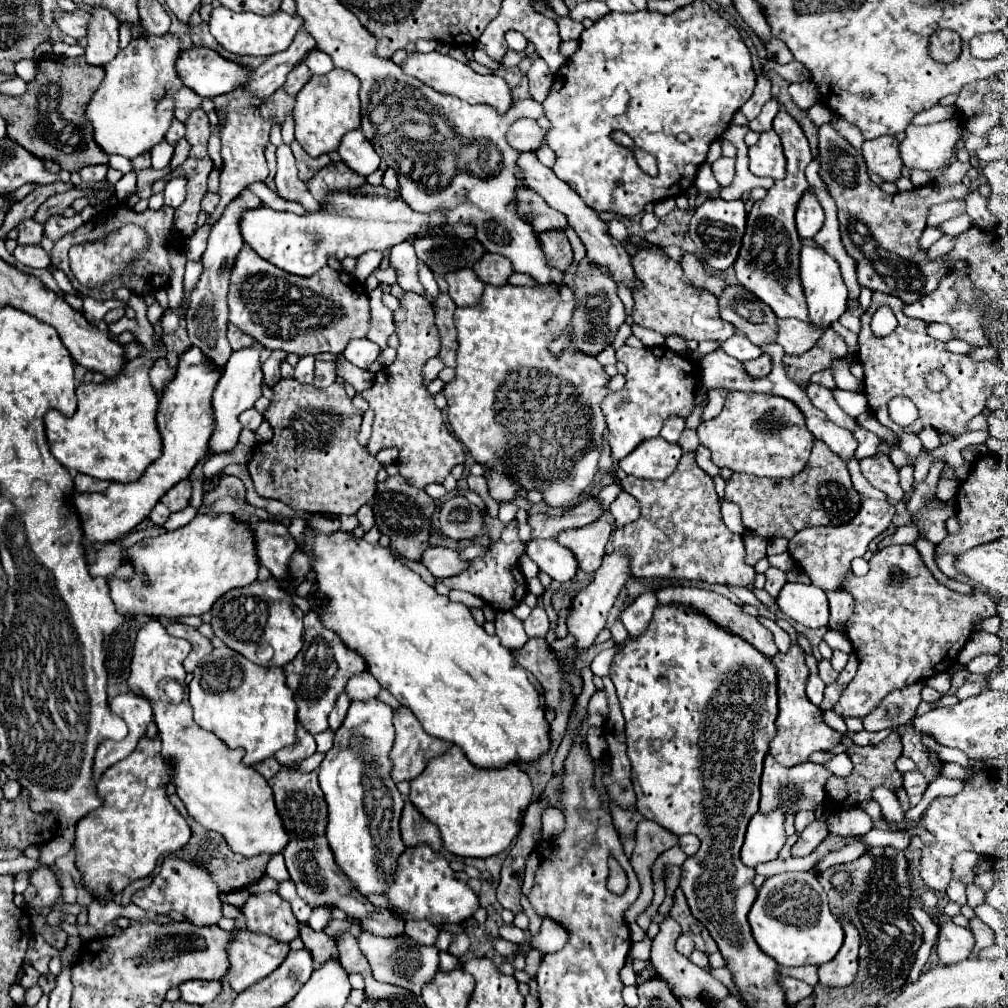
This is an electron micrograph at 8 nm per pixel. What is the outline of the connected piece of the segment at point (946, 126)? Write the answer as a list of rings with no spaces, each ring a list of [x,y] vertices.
[[[957,118],[927,126],[907,126],[905,140],[899,144],[903,164],[911,170],[941,170],[955,154],[955,144],[961,140],[961,130],[963,124]]]

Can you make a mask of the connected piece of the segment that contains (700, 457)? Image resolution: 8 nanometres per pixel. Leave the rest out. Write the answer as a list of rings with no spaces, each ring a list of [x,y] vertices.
[[[699,444],[699,448],[697,448],[697,464],[699,464],[709,476],[717,476],[717,474],[719,474],[719,468],[711,462],[711,452],[709,452],[707,446],[703,446],[703,444]]]

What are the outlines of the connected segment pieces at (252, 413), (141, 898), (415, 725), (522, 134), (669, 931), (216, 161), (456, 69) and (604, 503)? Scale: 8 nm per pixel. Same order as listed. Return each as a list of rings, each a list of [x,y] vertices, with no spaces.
[[[251,408],[251,410],[247,410],[247,412],[243,412],[243,414],[239,416],[239,422],[241,422],[243,428],[249,428],[249,430],[255,432],[255,430],[261,426],[263,416],[261,416],[255,408]]]
[[[167,856],[163,860],[161,872],[155,876],[151,886],[137,890],[131,896],[131,902],[137,904],[139,908],[147,910],[147,912],[175,910],[197,926],[211,926],[211,924],[217,924],[217,920],[223,918],[221,916],[219,890],[215,886],[215,880],[211,878],[211,874],[207,874],[207,870],[203,870],[201,866],[193,866],[191,862],[179,860],[179,858],[173,858],[173,856]]]
[[[403,706],[395,710],[393,726],[395,726],[395,744],[389,752],[389,758],[393,762],[391,768],[393,782],[417,778],[431,758],[441,756],[451,746],[451,742],[429,736],[421,728],[419,720],[411,714],[411,710]]]
[[[519,118],[507,130],[507,142],[511,148],[521,152],[533,152],[545,144],[545,130],[531,118]]]
[[[665,916],[665,920],[659,924],[659,934],[655,936],[653,948],[651,948],[651,964],[655,966],[657,974],[663,974],[663,978],[669,980],[675,996],[699,996],[701,992],[707,991],[719,1001],[725,998],[728,989],[721,982],[713,978],[707,970],[691,964],[689,958],[677,954],[675,942],[679,936],[681,936],[681,926],[671,916]]]
[[[217,122],[215,132],[211,132],[211,136],[209,136],[209,140],[207,140],[207,154],[209,154],[211,162],[213,162],[213,168],[221,168],[221,166],[223,166],[223,158],[221,158],[221,154],[219,154],[219,150],[221,150],[219,132],[221,132],[221,124]]]
[[[407,52],[407,58],[399,64],[401,70],[407,74],[407,76],[413,76],[413,78],[419,78],[423,84],[431,86],[433,90],[437,92],[443,92],[443,94],[451,94],[451,96],[457,96],[461,100],[467,100],[469,104],[477,104],[477,102],[483,102],[483,104],[491,104],[497,112],[507,112],[507,108],[513,104],[513,94],[511,94],[511,88],[507,86],[507,82],[495,74],[487,74],[487,76],[481,76],[477,72],[473,72],[467,64],[451,58],[451,56],[445,56],[445,54],[439,54],[439,52],[429,52],[429,54],[421,54],[421,52]]]
[[[609,484],[609,486],[601,488],[601,490],[597,492],[597,500],[599,500],[601,510],[607,510],[607,508],[609,508],[609,504],[617,498],[617,494],[619,494],[619,492],[621,492],[621,486],[619,486],[619,484]]]

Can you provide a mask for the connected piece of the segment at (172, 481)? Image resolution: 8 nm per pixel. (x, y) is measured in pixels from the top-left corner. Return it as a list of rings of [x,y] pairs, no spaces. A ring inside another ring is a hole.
[[[189,348],[181,354],[177,376],[169,382],[159,402],[157,426],[163,436],[163,454],[155,460],[145,474],[131,484],[111,482],[105,494],[77,494],[73,496],[73,504],[79,512],[81,526],[85,532],[85,540],[89,542],[113,542],[119,536],[131,532],[139,526],[153,506],[161,500],[161,496],[173,488],[177,482],[189,478],[193,466],[209,454],[207,442],[213,430],[213,408],[211,394],[219,382],[221,374],[209,366],[209,360],[201,354],[199,348]]]

